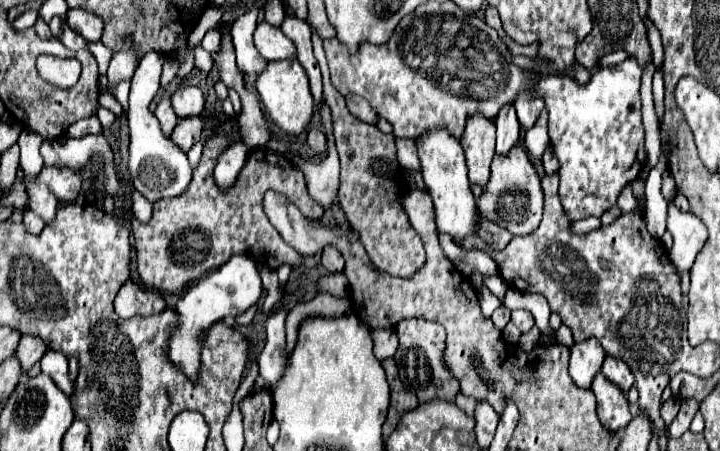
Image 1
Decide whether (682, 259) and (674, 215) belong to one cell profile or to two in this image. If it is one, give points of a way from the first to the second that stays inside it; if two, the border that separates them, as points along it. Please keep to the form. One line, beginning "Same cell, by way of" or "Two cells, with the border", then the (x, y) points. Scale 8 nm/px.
Same cell, by way of (680, 237)

